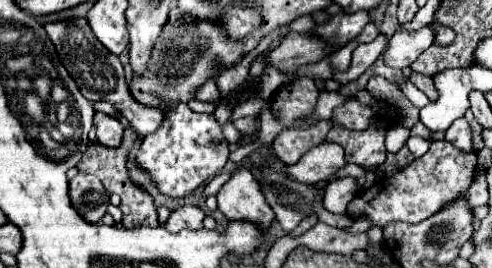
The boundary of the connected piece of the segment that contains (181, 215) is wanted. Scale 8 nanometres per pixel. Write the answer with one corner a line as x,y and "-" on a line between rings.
182,205
170,213
170,217
162,223
162,227
170,233
178,233
182,229
198,229
204,221
204,211
200,205

